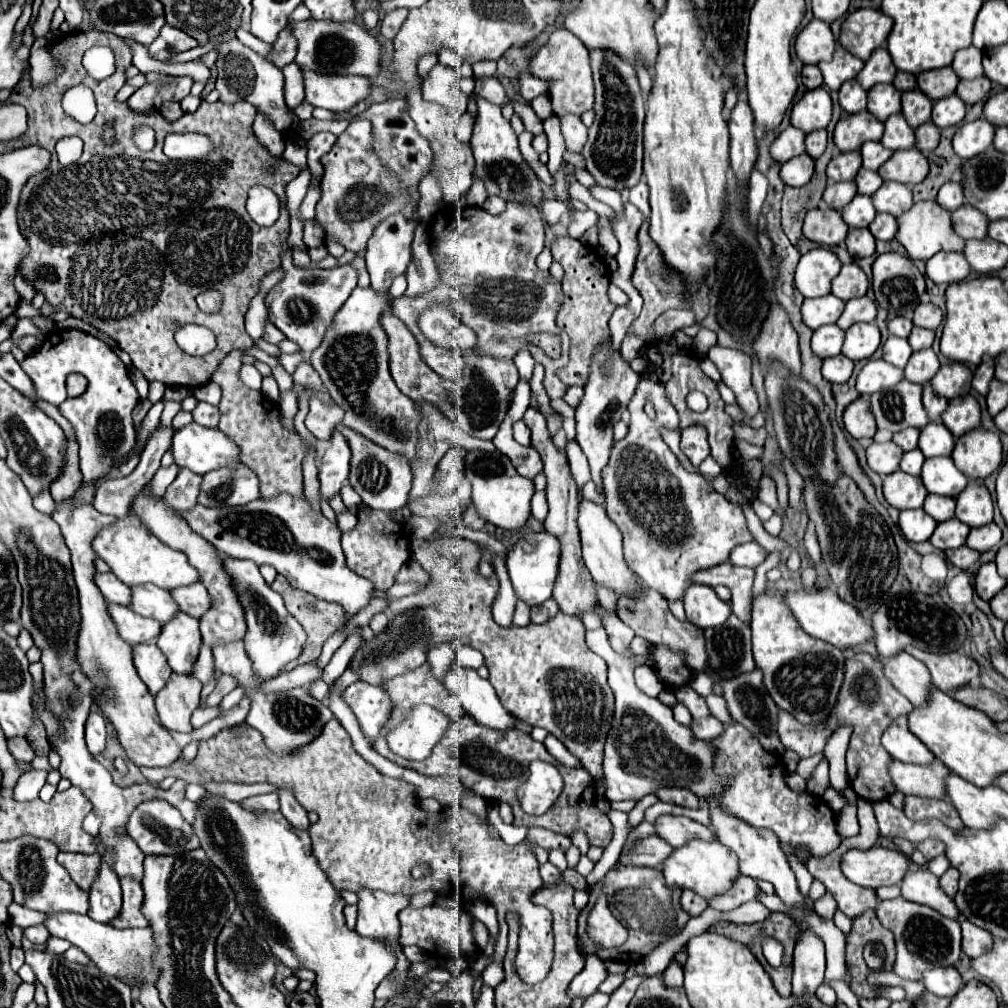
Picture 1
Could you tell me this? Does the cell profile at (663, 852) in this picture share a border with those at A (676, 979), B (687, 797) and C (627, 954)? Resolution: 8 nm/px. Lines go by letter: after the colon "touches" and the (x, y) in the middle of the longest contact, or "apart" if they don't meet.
A: apart
B: apart
C: touches (640, 865)

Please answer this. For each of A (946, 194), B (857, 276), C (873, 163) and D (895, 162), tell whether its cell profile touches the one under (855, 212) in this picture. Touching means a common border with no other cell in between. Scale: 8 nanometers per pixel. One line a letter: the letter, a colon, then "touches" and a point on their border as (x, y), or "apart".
A: apart
B: apart
C: apart
D: apart

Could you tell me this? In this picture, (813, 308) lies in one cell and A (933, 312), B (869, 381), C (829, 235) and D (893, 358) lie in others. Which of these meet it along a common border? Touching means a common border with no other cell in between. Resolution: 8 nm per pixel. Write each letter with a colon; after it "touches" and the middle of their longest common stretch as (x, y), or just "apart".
A: apart
B: apart
C: apart
D: apart

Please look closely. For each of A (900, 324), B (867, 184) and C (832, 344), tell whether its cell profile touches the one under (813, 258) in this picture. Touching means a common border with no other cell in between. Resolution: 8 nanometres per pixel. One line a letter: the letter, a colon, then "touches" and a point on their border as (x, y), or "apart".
A: apart
B: apart
C: apart

